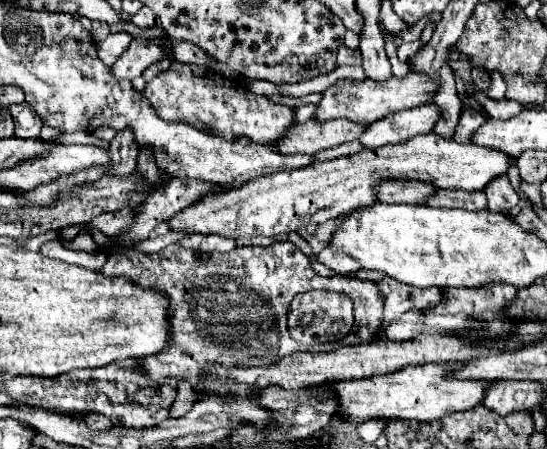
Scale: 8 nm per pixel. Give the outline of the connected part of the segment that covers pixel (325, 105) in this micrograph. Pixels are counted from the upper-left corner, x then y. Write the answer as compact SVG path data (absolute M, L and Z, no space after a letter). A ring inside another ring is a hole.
M409 72L405 78L393 76L391 80L385 82L375 82L375 80L361 80L361 82L349 82L349 80L339 80L331 88L323 92L323 100L317 106L315 118L321 120L333 120L333 118L351 118L353 122L363 122L363 124L373 124L393 112L405 110L405 108L417 108L427 104L431 98L435 98L435 92L439 86L435 80L431 80L427 74L417 74Z

